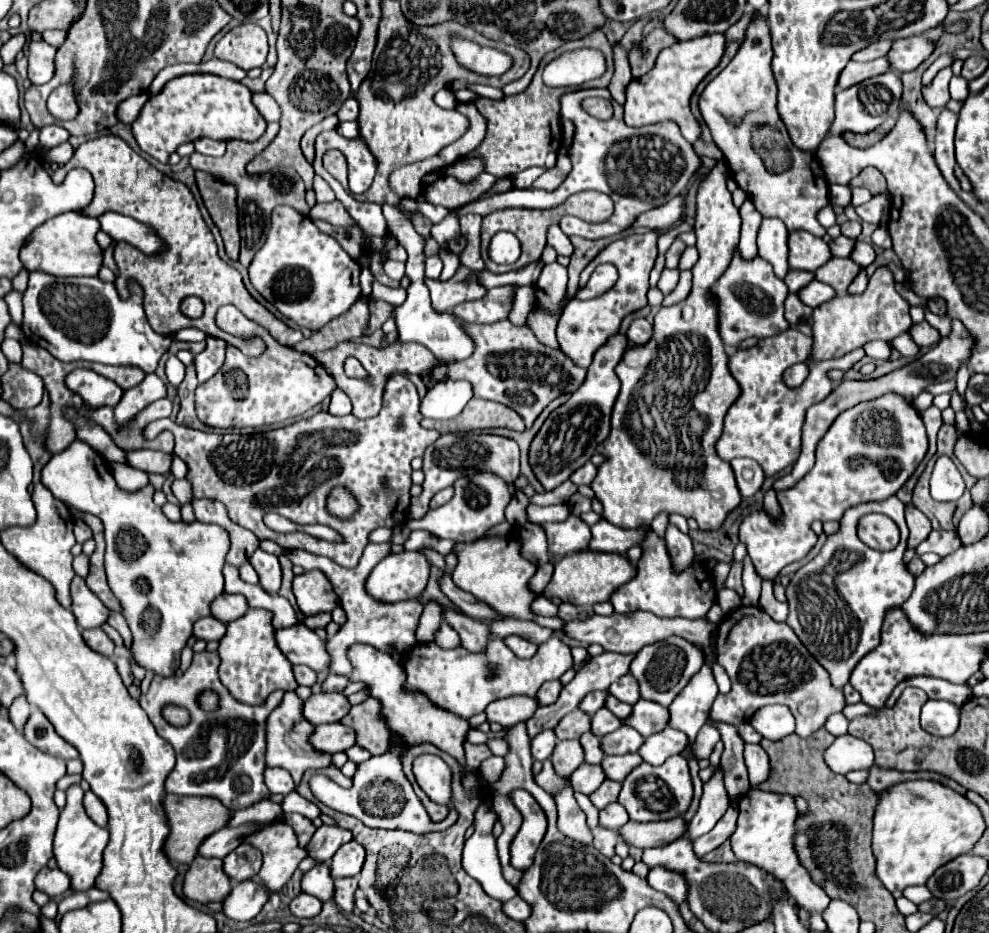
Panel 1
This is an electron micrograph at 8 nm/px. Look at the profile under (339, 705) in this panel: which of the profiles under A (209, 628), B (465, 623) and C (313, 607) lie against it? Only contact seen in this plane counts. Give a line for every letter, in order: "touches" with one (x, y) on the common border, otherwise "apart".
A: apart
B: apart
C: apart

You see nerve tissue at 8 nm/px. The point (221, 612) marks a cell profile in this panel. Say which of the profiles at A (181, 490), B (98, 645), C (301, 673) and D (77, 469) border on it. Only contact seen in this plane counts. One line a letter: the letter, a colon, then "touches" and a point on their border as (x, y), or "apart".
A: apart
B: apart
C: apart
D: touches (213, 600)

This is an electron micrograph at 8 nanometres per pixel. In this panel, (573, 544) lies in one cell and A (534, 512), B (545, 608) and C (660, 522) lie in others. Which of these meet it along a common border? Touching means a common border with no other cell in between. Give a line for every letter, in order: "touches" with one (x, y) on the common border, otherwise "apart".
A: touches (557, 521)
B: apart
C: apart

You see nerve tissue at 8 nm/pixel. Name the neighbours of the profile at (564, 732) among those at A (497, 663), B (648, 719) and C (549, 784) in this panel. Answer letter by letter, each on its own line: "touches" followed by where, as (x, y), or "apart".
A: apart
B: apart
C: apart

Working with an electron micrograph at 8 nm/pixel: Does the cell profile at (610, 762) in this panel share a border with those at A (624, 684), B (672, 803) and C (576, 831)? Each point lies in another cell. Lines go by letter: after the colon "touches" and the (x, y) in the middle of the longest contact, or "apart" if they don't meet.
A: apart
B: touches (631, 770)
C: apart

